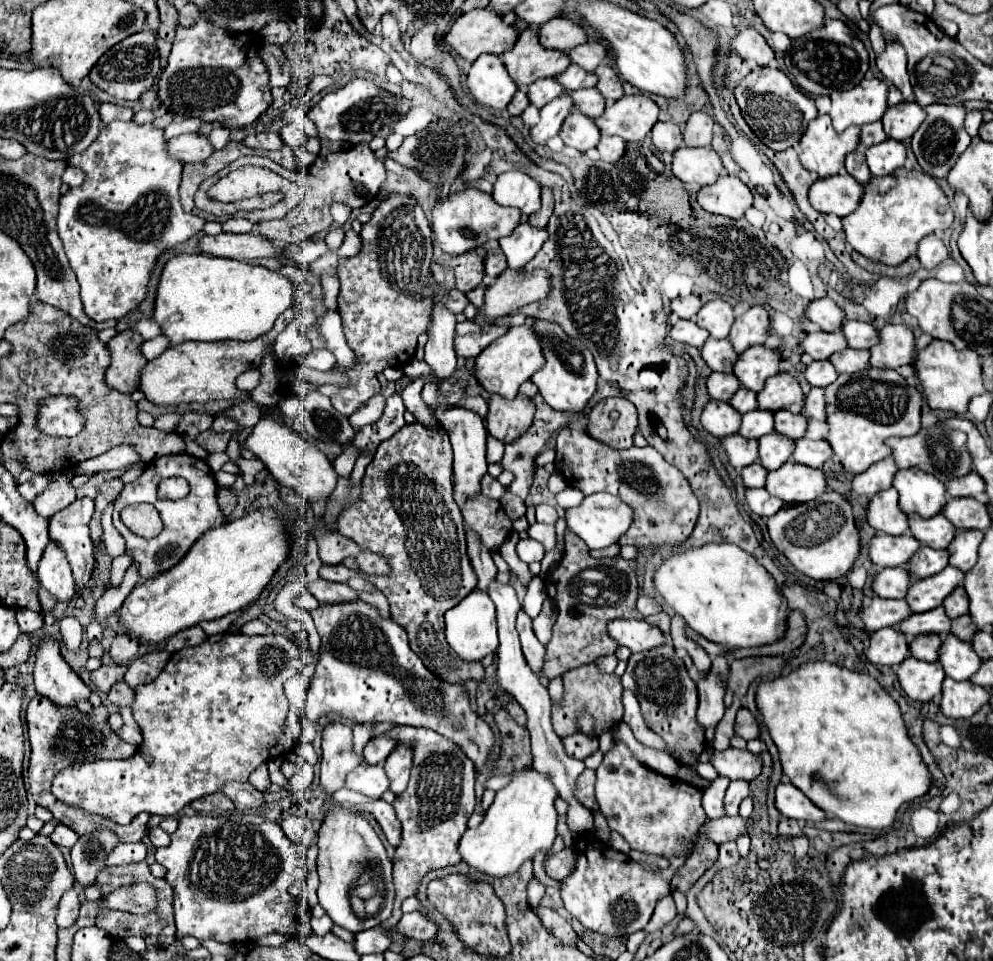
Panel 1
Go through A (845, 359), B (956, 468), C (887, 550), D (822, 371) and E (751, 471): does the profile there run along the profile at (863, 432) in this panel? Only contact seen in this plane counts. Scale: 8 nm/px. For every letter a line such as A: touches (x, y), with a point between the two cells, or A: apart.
A: touches (853, 372)
B: touches (897, 436)
C: apart
D: touches (832, 382)
E: apart

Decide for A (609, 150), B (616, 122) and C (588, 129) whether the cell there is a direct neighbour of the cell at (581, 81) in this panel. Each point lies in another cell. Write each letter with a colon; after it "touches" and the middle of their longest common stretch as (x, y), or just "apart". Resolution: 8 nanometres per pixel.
A: apart
B: apart
C: apart

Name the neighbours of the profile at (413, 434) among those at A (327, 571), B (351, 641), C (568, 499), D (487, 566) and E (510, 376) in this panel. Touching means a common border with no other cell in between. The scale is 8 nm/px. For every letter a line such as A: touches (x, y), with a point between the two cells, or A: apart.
A: touches (350, 568)
B: touches (420, 657)
C: apart
D: touches (469, 559)
E: apart

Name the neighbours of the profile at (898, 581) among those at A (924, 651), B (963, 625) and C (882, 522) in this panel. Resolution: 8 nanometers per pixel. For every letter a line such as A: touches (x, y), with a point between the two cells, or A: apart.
A: apart
B: apart
C: apart

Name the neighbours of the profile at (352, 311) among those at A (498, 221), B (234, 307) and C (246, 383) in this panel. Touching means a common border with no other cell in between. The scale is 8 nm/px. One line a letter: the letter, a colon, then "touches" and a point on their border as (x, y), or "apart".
A: touches (431, 230)
B: apart
C: apart

